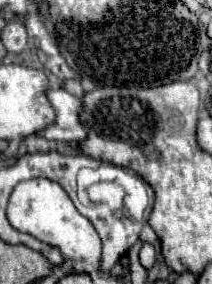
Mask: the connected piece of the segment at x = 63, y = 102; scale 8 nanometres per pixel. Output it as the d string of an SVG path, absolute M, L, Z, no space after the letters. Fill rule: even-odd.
M62 87L48 89L46 97L48 97L50 105L54 107L56 121L50 127L38 131L38 135L52 139L52 141L68 141L68 143L76 143L76 141L84 139L86 127L78 119L82 101L74 95L70 95L68 91L64 91Z

